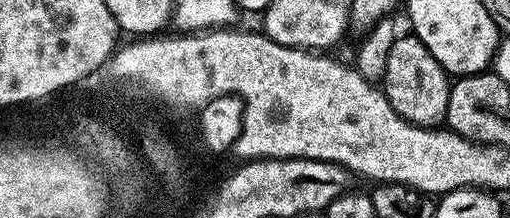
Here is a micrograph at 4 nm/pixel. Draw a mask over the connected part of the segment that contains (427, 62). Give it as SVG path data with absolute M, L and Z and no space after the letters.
M413 33L395 37L388 52L386 71L381 76L380 86L392 108L406 122L414 126L438 128L446 121L448 96L452 82L446 69L438 63L436 56L424 48L424 44Z

